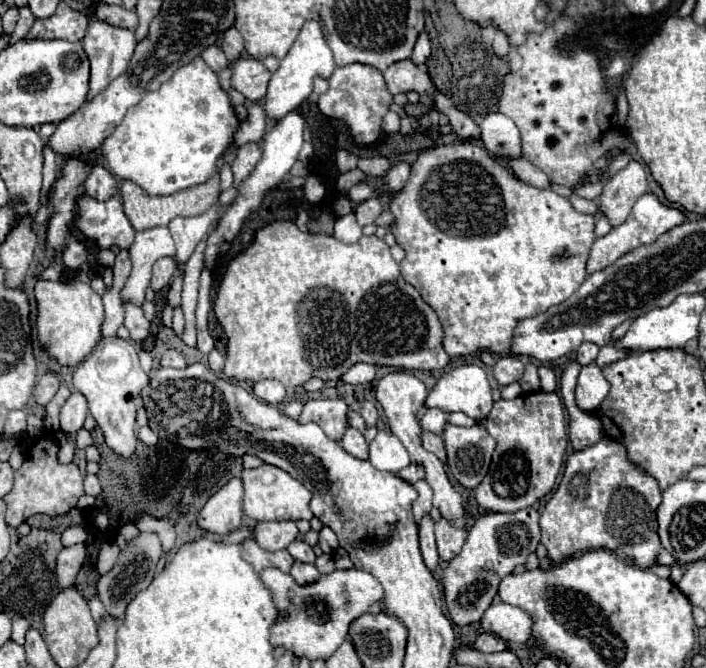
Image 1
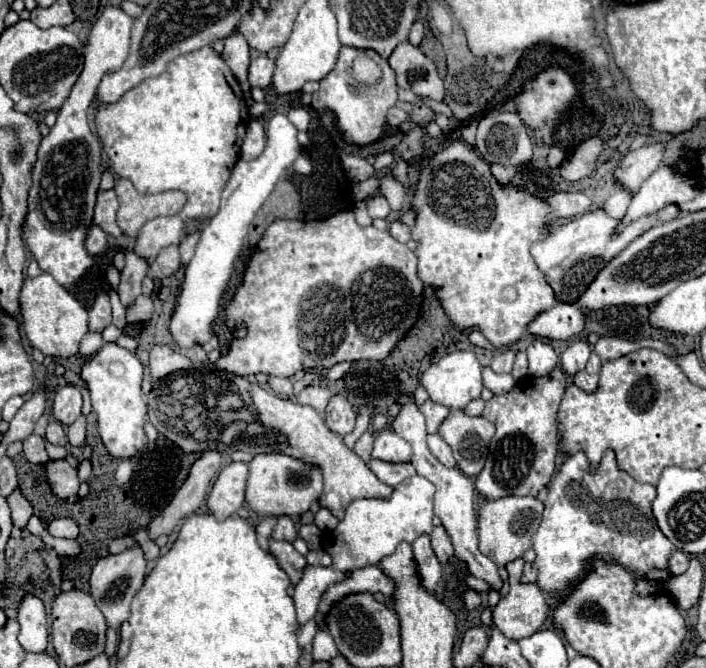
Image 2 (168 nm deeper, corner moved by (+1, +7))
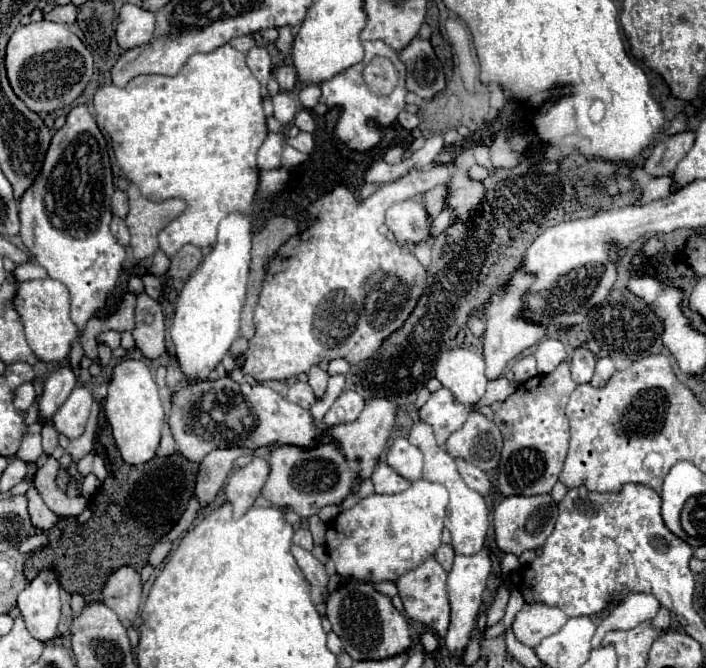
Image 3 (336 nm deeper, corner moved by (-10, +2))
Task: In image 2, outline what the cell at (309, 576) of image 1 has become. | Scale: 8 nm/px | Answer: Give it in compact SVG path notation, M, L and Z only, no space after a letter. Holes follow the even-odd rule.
M321 566L305 568L303 578L295 586L295 594L293 594L295 608L297 608L297 620L301 620L301 626L307 620L315 618L325 590L347 578L349 578L349 572L339 572L333 568L321 568Z

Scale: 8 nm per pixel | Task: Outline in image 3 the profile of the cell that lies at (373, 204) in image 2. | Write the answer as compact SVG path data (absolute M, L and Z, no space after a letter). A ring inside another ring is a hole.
M416 199L396 203L386 213L386 225L400 243L416 243L428 239L428 221L424 205Z

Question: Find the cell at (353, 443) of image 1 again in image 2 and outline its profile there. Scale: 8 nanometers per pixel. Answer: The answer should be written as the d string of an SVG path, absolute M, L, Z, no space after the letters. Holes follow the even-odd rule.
M333 394L327 404L327 410L325 410L327 428L339 436L345 436L355 428L355 418L357 418L357 414L355 414L353 406L347 402L347 398L341 394Z

